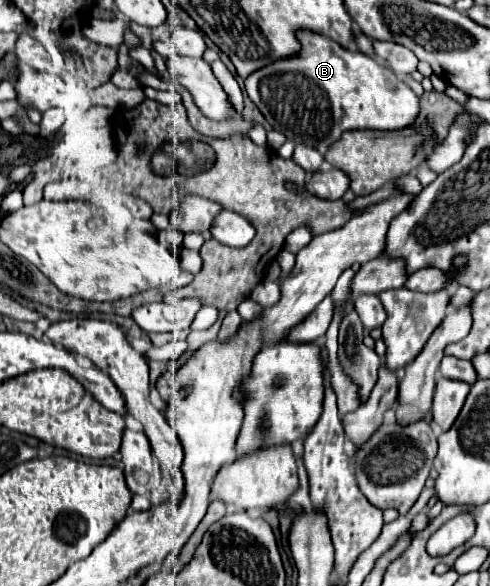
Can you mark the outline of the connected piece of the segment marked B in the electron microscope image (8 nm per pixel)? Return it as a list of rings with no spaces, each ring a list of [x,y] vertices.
[[[298,31],[298,39],[302,43],[300,55],[286,61],[270,63],[268,67],[258,69],[256,73],[244,79],[248,97],[276,131],[282,131],[288,139],[314,147],[324,155],[326,149],[342,135],[342,131],[350,129],[396,131],[410,127],[414,123],[420,111],[418,97],[390,69],[378,65],[374,59],[362,55],[360,51],[346,51],[332,39],[312,31]]]

